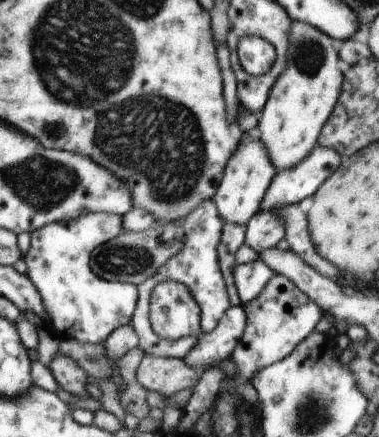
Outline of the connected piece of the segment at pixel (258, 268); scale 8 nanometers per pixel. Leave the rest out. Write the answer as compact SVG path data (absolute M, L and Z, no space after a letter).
M254 260L250 264L240 264L234 268L234 284L238 290L238 298L242 306L258 298L258 294L264 290L264 286L270 282L270 278L276 272L264 264L264 260Z

